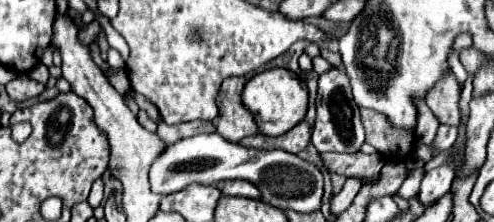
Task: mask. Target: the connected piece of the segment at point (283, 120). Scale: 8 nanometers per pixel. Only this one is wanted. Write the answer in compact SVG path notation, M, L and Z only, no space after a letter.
M281 67L257 73L255 77L247 81L245 91L243 91L243 103L257 117L259 131L271 137L283 135L289 129L293 129L305 117L307 101L309 101L307 85L299 79L299 75L295 75L289 69L281 69Z

